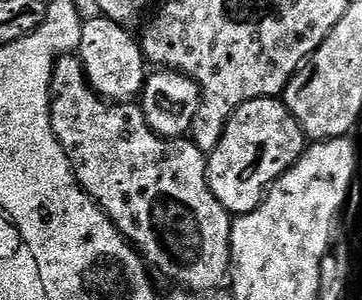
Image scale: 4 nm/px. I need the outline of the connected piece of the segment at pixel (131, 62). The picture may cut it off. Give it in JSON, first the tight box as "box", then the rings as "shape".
{"box":[77,16,149,104],"shape":[[[102,16],[88,17],[83,24],[81,44],[77,51],[83,59],[83,71],[95,93],[104,100],[123,104],[140,93],[149,73],[145,65],[142,45],[130,34],[126,25],[114,22]]]}

